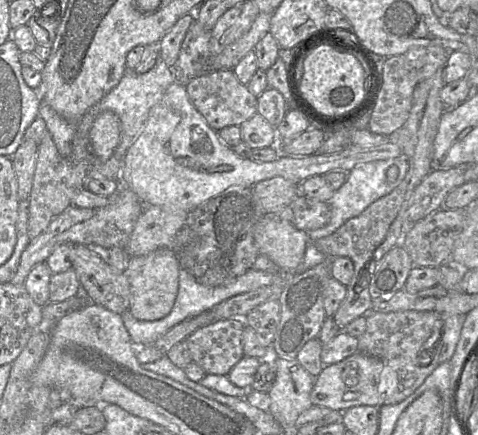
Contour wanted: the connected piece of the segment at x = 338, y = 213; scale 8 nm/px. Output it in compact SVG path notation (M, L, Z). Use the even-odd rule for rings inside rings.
M402 155L397 158L377 160L369 163L359 164L351 171L349 171L345 183L340 189L335 191L333 197L331 197L331 199L327 202L331 211L331 217L328 224L322 228L309 232L310 242L306 248L304 259L300 266L300 271L311 269L327 259L327 256L314 246L313 241L335 233L348 220L359 216L372 203L390 194L401 184L401 182L406 177L408 170L409 162L406 157ZM391 167L397 167L399 170L398 178L393 182L389 182L387 179L387 171Z

